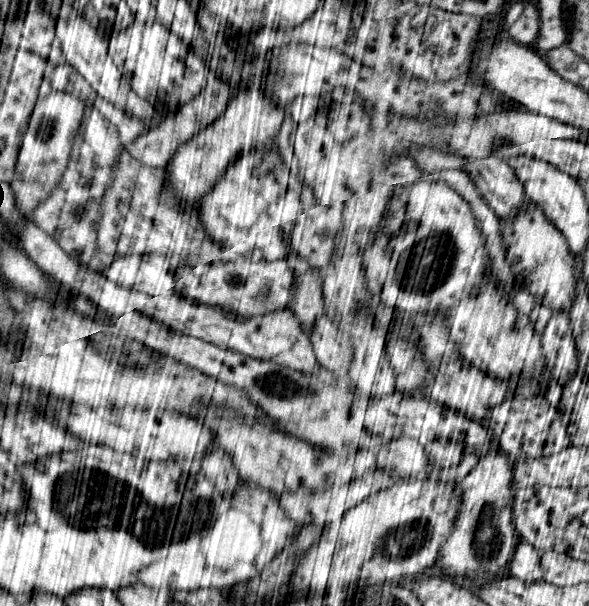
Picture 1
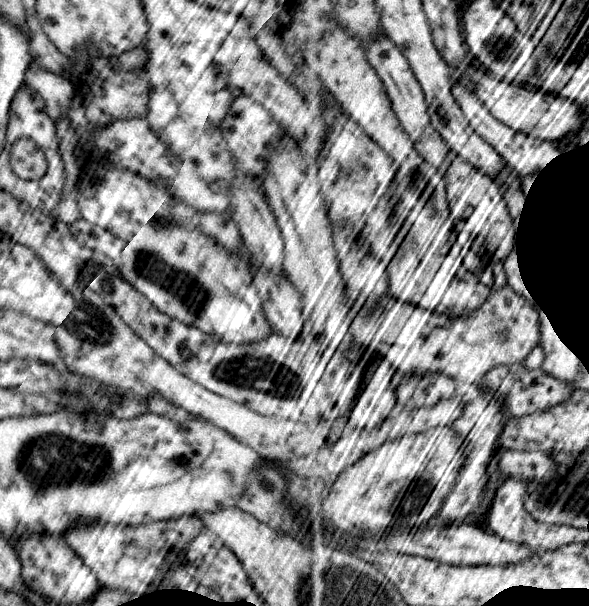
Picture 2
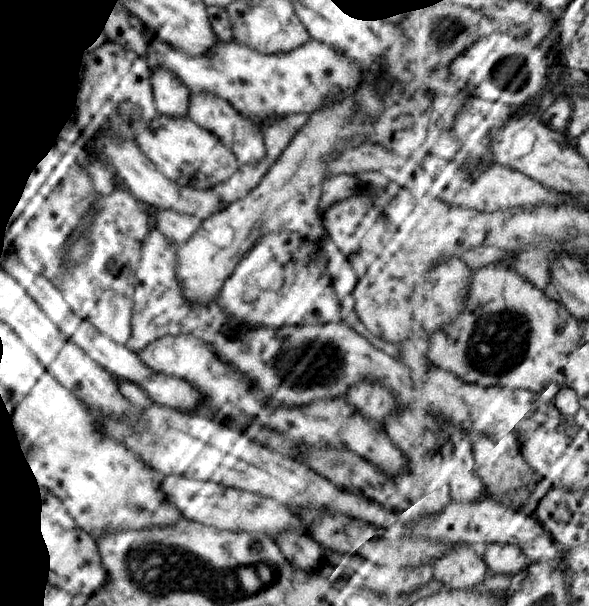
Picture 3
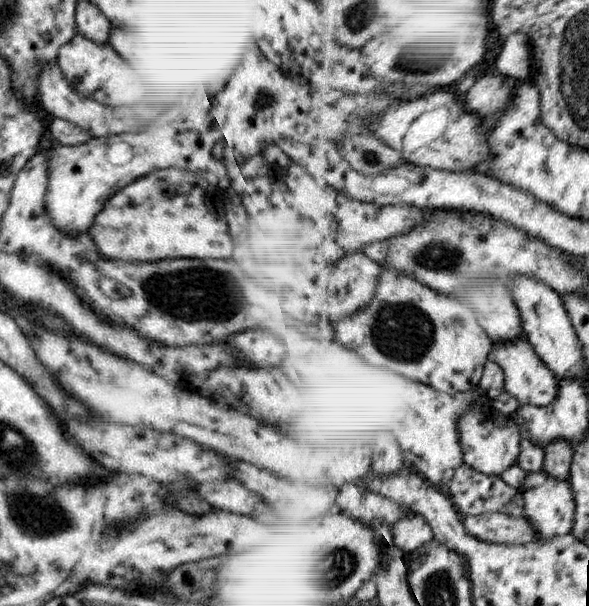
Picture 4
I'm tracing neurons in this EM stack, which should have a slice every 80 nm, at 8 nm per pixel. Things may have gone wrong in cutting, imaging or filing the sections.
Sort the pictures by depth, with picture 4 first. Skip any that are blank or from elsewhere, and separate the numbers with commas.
4, 3, 1, 2

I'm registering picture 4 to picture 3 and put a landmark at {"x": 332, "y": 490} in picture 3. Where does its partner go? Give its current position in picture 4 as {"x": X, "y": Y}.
{"x": 220, "y": 421}

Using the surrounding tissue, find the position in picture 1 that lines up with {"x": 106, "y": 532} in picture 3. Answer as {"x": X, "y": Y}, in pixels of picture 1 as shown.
{"x": 36, "y": 462}

